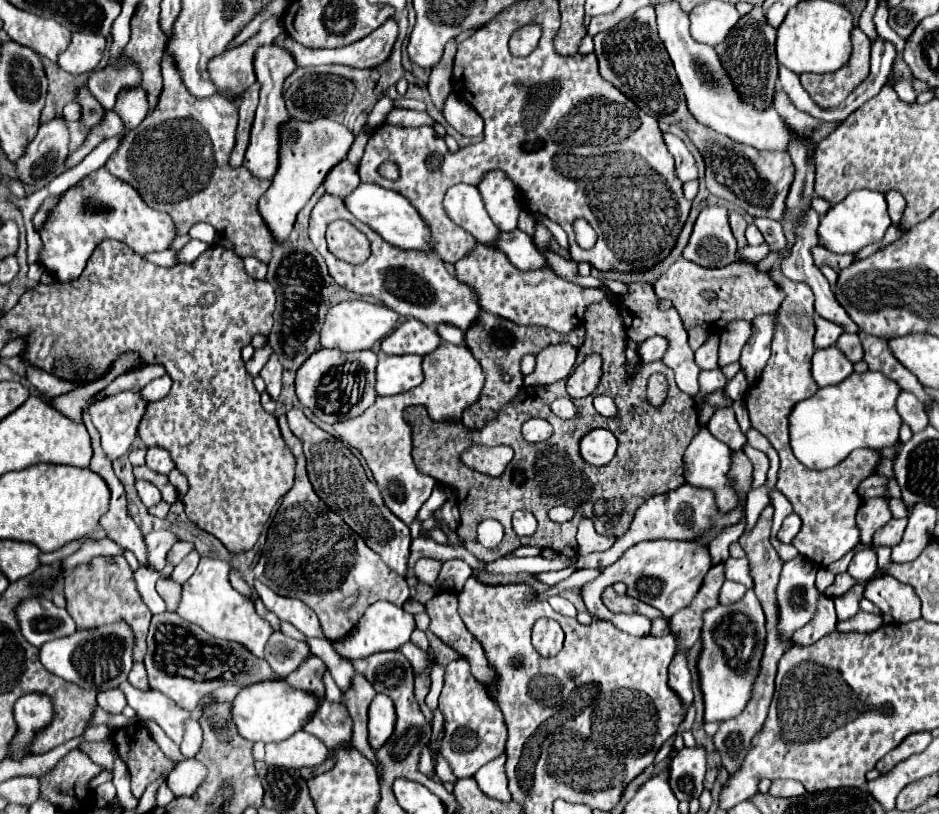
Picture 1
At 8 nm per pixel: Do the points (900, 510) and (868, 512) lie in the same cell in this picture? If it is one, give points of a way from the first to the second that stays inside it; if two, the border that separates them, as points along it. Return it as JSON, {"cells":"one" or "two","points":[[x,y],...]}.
{"cells":"two","points":[[885,498],[887,500],[890,512],[892,513],[892,518]]}

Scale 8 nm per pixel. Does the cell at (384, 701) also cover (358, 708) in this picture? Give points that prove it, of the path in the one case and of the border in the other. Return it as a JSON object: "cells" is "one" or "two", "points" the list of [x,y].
{"cells":"two","points":[[375,751],[372,750],[372,748],[370,748],[368,742],[367,723],[368,708],[370,702],[374,699],[374,696],[376,696],[377,693]]}

